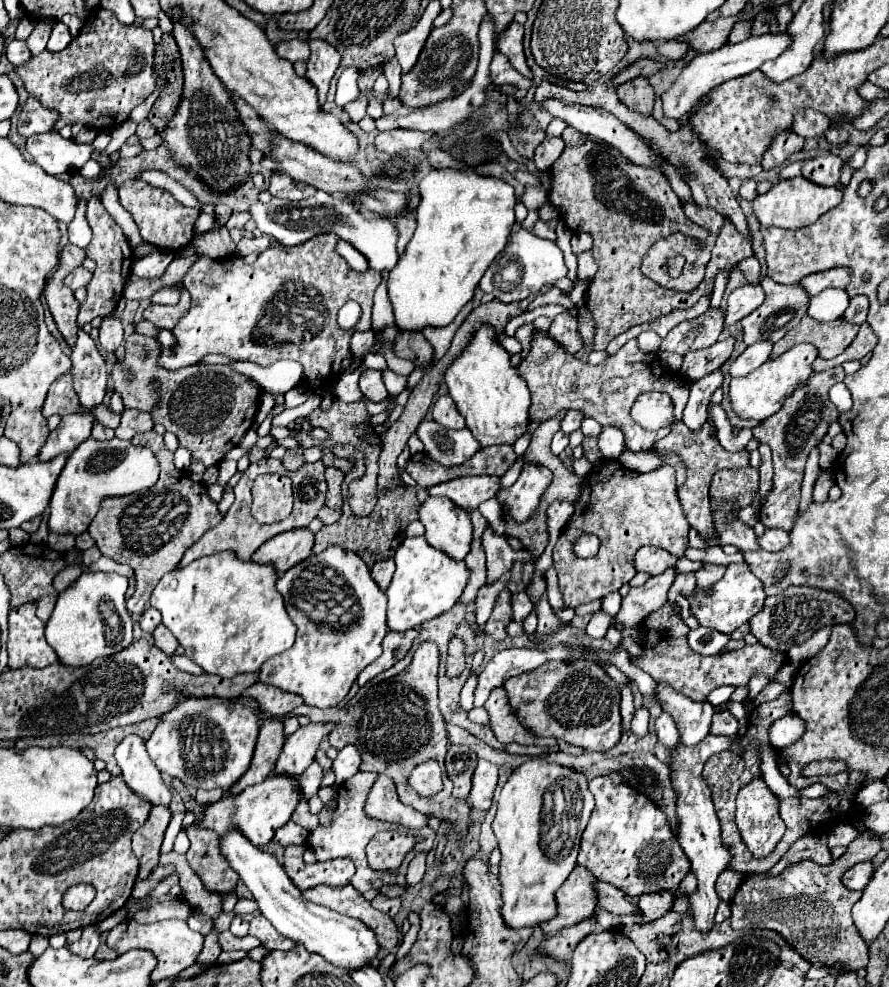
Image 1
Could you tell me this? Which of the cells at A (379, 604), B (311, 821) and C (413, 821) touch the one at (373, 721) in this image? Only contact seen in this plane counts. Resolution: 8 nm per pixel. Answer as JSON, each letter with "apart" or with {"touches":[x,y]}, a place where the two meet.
{"A":{"touches":[319,707]},"B":"apart","C":{"touches":[399,796]}}

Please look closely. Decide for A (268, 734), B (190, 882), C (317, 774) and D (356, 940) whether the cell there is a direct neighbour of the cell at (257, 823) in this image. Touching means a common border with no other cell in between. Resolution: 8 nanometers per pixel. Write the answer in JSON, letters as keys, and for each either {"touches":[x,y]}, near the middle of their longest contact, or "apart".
{"A":{"touches":[248,786]},"B":"apart","C":{"touches":[301,787]},"D":{"touches":[242,835]}}

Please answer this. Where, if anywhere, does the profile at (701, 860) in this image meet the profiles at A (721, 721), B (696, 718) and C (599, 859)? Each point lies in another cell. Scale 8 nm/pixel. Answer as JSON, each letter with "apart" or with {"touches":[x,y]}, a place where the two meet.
{"A":{"touches":[723,735]},"B":{"touches":[693,745]},"C":{"touches":[684,852]}}

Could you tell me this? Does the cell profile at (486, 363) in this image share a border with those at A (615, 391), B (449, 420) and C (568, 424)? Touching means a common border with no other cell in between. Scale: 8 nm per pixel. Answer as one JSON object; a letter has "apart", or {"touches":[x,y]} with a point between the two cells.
{"A":{"touches":[528,391]},"B":{"touches":[458,408]},"C":"apart"}

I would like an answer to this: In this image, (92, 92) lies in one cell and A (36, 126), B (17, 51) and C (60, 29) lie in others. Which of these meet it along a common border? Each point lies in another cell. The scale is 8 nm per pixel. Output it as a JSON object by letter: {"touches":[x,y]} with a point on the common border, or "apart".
{"A":{"touches":[46,109]},"B":{"touches":[24,62]},"C":{"touches":[58,51]}}

